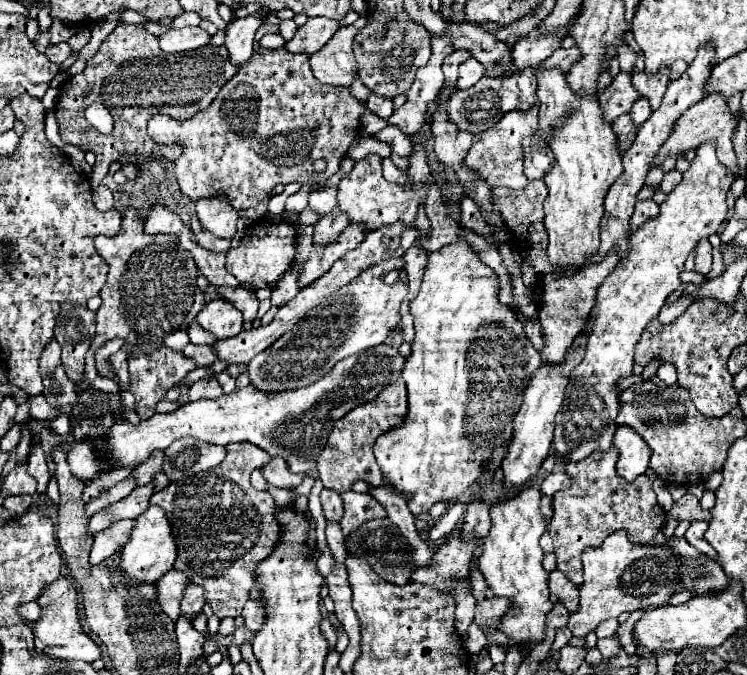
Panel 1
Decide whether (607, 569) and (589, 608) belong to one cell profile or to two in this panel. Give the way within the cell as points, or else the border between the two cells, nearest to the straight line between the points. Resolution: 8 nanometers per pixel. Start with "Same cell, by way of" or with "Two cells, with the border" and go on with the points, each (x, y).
Same cell, by way of (585, 606)

